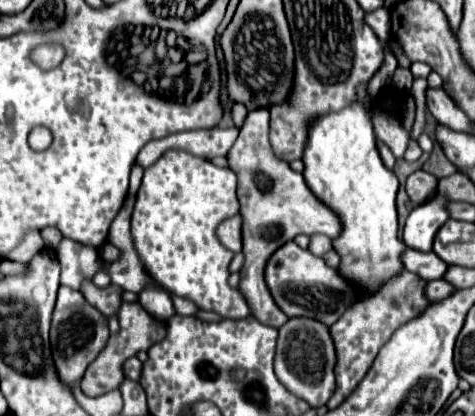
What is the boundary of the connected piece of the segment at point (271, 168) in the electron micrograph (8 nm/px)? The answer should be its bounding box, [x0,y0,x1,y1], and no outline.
[227,108,343,328]

